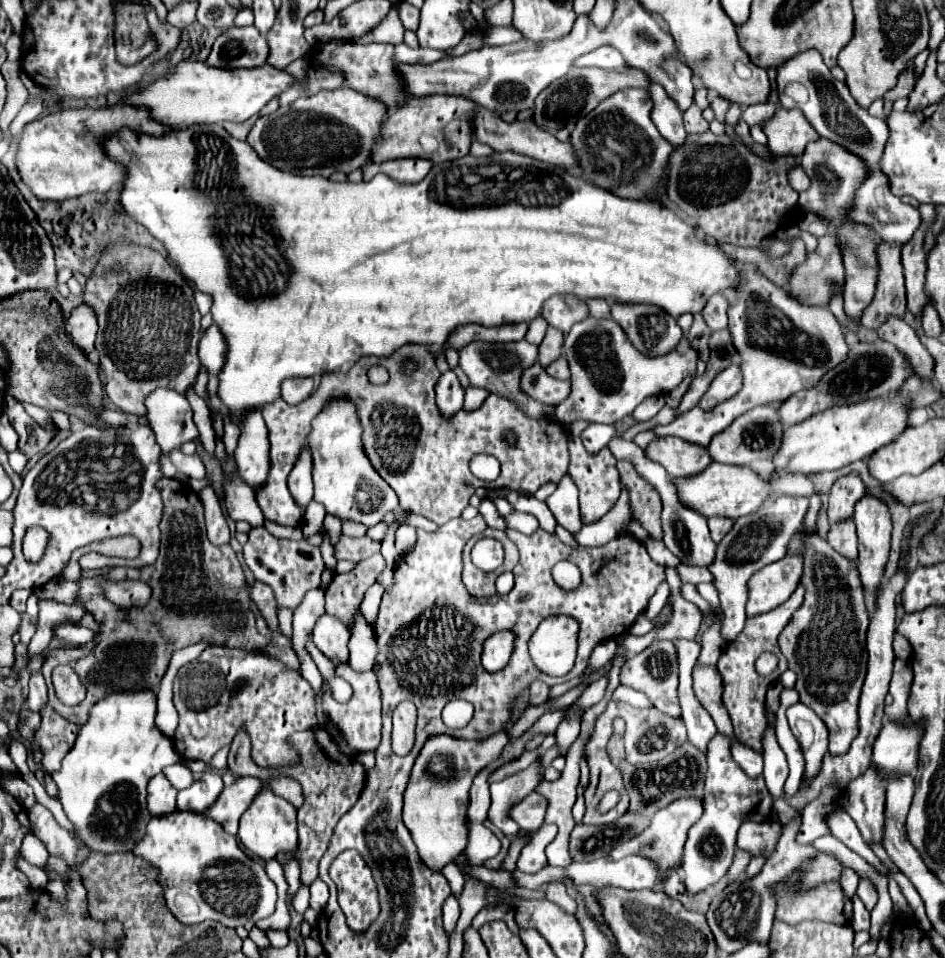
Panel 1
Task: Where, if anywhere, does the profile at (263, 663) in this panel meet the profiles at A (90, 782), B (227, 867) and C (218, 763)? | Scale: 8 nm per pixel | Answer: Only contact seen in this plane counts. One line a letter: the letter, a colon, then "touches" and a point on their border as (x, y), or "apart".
A: touches (174, 749)
B: apart
C: touches (216, 752)

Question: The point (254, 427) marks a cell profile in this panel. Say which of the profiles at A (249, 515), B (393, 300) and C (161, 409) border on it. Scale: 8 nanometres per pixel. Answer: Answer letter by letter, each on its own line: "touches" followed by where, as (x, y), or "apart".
A: touches (245, 482)
B: touches (249, 414)
C: apart

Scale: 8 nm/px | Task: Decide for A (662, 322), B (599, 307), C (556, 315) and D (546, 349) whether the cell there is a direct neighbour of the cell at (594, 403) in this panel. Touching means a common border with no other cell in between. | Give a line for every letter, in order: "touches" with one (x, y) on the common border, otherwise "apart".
A: touches (639, 350)
B: touches (600, 318)
C: touches (575, 324)
D: touches (561, 344)

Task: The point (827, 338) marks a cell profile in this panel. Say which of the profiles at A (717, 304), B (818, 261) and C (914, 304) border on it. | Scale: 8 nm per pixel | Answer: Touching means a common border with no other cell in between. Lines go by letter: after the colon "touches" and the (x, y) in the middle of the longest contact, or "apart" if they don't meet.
A: touches (727, 314)
B: touches (802, 301)
C: apart

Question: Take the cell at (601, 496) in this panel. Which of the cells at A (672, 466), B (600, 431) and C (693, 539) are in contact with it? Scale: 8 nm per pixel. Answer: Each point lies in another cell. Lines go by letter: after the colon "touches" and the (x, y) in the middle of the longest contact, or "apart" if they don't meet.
A: apart
B: touches (587, 450)
C: touches (611, 453)

